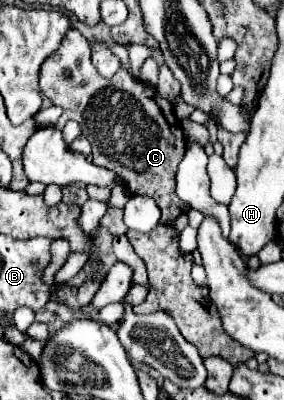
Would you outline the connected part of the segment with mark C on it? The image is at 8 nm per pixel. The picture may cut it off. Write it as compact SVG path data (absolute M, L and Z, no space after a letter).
M69 30L61 48L43 62L41 92L63 108L55 128L63 130L67 120L75 120L93 146L93 162L119 174L131 194L155 198L163 210L161 222L167 224L187 210L187 204L175 196L175 174L185 156L185 138L173 106L123 68L111 80L103 78L89 58L87 38L79 30Z

